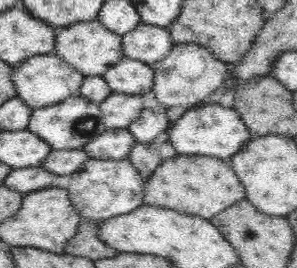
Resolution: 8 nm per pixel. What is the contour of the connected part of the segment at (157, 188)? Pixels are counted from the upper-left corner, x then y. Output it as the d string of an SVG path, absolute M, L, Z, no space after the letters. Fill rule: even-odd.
M177 154L162 160L156 171L149 175L144 184L143 205L178 210L210 220L244 199L244 186L228 161L212 156Z

